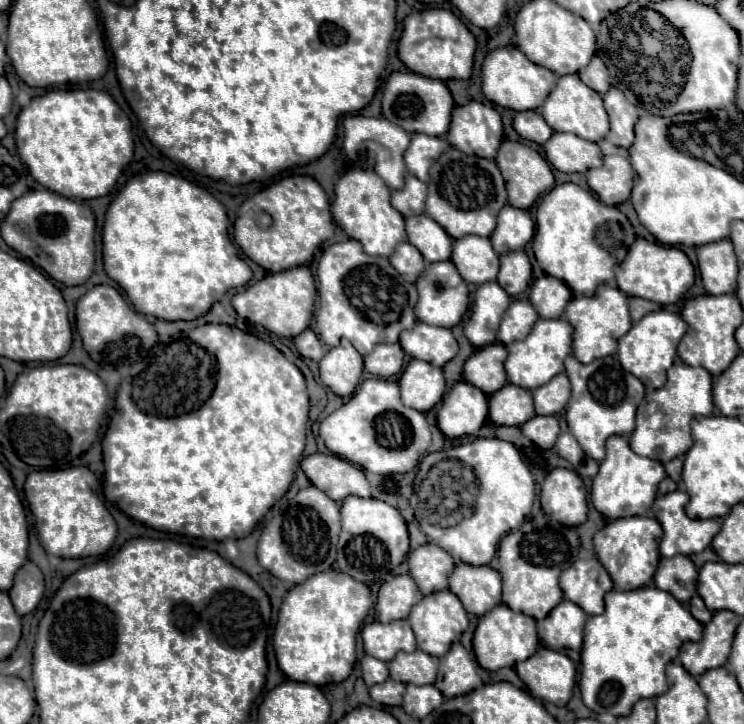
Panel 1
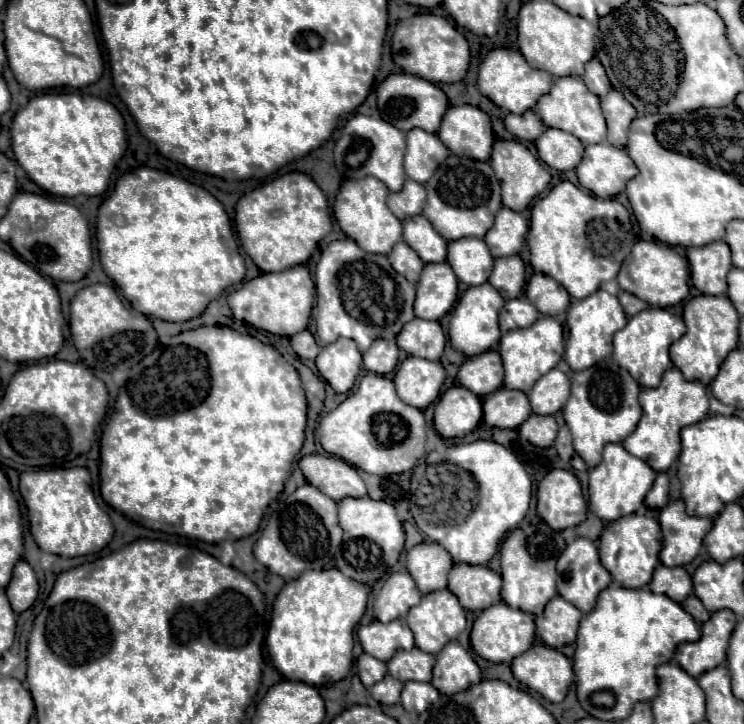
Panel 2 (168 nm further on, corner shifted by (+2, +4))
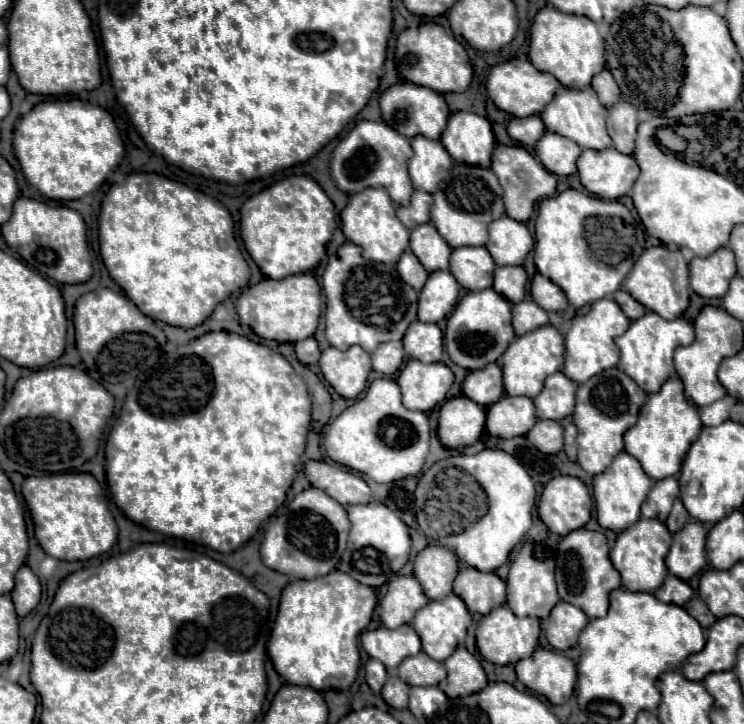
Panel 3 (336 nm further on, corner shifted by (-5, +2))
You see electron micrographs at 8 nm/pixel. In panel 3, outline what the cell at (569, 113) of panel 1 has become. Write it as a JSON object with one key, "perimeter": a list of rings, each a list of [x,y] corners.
{"perimeter":[[[588,86],[588,88],[582,88],[582,90],[560,88],[556,92],[554,100],[546,106],[546,110],[542,110],[540,118],[542,118],[542,122],[546,122],[546,128],[550,132],[562,134],[562,136],[578,142],[578,146],[582,146],[582,148],[604,150],[604,148],[612,146],[610,136],[606,132],[606,114],[608,114],[608,110],[598,102],[598,96]]]}

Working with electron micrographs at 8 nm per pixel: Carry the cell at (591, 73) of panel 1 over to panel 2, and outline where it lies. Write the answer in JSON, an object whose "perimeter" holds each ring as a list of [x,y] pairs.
{"perimeter":[[[597,58],[587,62],[583,82],[587,84],[587,88],[591,88],[591,92],[595,92],[601,98],[611,90],[611,82],[609,82],[609,78],[605,74],[605,68],[601,66],[601,62]]]}

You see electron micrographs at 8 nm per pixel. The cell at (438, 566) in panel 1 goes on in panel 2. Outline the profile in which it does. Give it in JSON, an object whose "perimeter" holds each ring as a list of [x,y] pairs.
{"perimeter":[[[423,542],[423,544],[417,544],[417,546],[413,546],[413,548],[407,552],[407,572],[413,576],[417,588],[419,588],[423,594],[447,588],[447,574],[449,574],[449,570],[451,570],[451,566],[453,566],[453,560],[451,560],[449,552],[447,552],[443,546],[435,544],[435,542],[433,542],[433,544],[425,544],[425,542]]]}

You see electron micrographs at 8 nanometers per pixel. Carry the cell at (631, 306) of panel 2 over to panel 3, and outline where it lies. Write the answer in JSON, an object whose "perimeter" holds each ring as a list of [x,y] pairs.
{"perimeter":[[[618,290],[616,294],[614,294],[614,300],[622,306],[622,312],[630,318],[630,320],[638,320],[642,314],[646,314],[646,308],[640,304],[640,302],[636,302],[628,292],[624,292],[624,290]]]}

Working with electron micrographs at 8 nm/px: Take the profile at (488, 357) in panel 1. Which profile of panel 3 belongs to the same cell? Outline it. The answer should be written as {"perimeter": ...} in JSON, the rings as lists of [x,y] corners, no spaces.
{"perimeter":[[[486,364],[480,370],[472,370],[462,384],[462,392],[482,406],[494,404],[504,394],[502,368],[498,364]]]}

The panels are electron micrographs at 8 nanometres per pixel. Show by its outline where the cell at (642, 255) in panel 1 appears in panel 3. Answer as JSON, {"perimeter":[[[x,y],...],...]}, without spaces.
{"perimeter":[[[652,246],[642,252],[632,272],[624,280],[624,290],[638,298],[642,306],[660,314],[662,318],[678,318],[688,308],[690,286],[688,286],[688,262],[680,252],[672,252],[666,246]]]}

